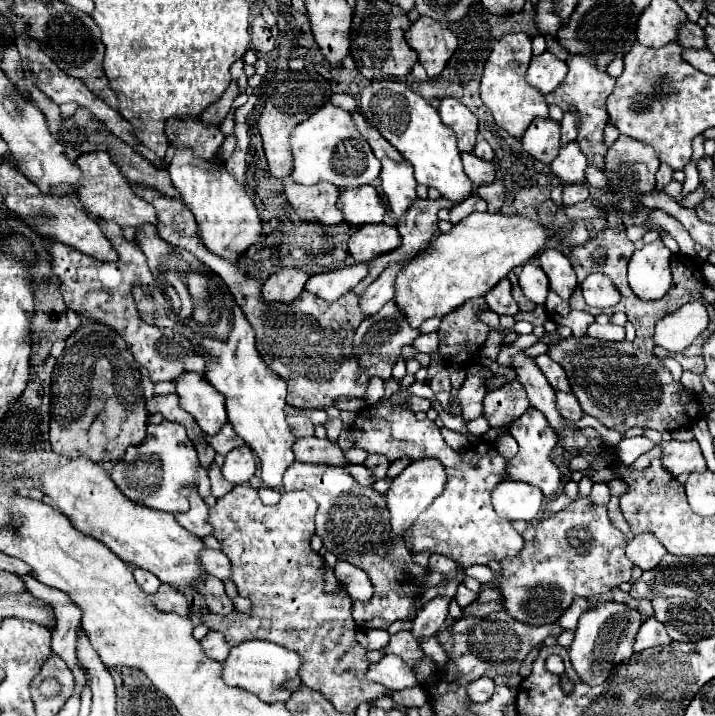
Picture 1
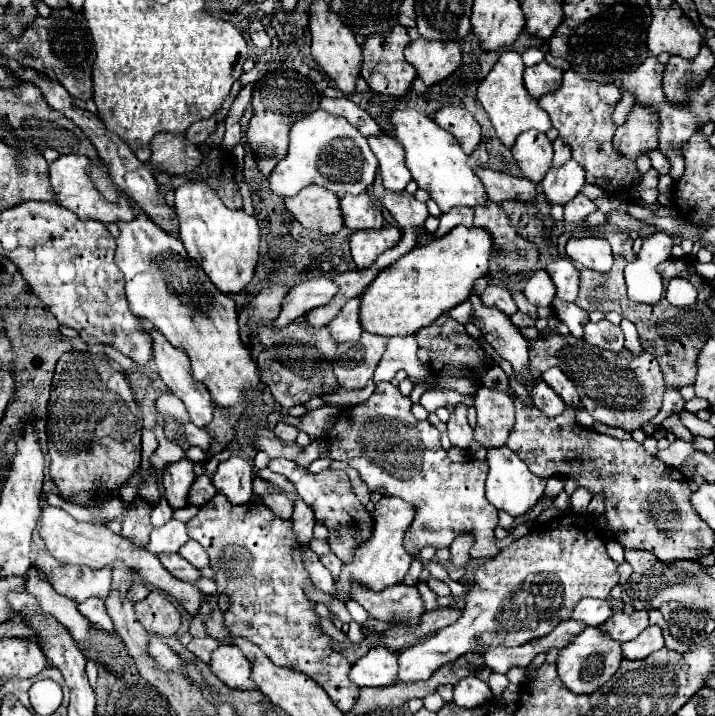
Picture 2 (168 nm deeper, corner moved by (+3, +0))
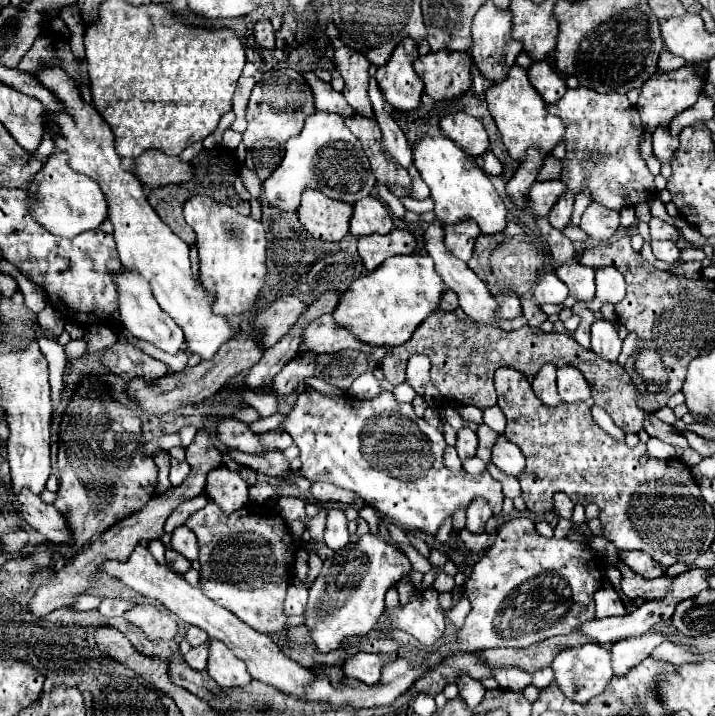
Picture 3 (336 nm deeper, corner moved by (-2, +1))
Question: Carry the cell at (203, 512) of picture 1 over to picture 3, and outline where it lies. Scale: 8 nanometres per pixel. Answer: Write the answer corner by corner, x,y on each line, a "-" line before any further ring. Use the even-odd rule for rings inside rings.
171,459
171,471
169,471
169,481
171,481
171,485
181,485
187,475
189,475
189,465
187,465
185,461

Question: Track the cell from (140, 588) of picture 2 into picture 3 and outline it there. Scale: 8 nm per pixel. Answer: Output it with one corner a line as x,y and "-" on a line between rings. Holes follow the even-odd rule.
107,597
107,599
103,599
99,611
101,611
105,617
119,617
119,615
123,615
125,611
129,611
131,607
133,607
131,601
125,601
125,599
111,599
111,597

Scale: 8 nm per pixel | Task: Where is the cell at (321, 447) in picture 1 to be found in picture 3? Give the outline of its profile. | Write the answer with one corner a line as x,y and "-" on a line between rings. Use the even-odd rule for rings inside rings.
217,419
215,431
217,431
217,439
227,447
235,447
251,455
259,455
265,451
259,441
259,435
251,433
251,429
237,419

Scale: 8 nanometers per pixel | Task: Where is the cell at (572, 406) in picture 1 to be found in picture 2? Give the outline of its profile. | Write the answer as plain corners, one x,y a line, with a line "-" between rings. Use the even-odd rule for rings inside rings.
542,380
536,384
536,388
532,388
530,396
534,400
534,406
540,408
546,416
558,416
566,408
564,400
560,400
560,396

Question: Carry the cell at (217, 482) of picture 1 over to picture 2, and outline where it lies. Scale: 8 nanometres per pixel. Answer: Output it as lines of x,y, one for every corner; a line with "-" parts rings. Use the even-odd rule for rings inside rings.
202,474
202,476
198,476
198,478
194,480
192,490
190,490
190,494
188,494
188,502
194,504
194,506
202,506
202,504
206,504
208,500
212,500
214,494
216,494
216,488
214,488
214,484
212,484
212,478
206,476
206,474

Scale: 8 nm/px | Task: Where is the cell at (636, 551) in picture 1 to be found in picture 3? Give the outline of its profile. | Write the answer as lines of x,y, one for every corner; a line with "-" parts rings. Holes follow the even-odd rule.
621,551
621,559
643,579
657,579
663,575
663,567
651,559
651,555
645,555
643,551

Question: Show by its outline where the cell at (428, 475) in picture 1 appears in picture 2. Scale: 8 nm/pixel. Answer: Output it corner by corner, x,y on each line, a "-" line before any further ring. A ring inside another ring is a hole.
384,496
384,498
380,498
376,502
372,516
374,516
372,538
358,546
354,560
344,566
344,570
342,570
342,574
340,574
338,582
336,582
338,592
336,592
334,598
342,600
342,602
350,598
350,582
352,580
372,588
374,592
380,592
386,586
402,582
404,574
410,568
412,556
408,556
408,552
404,550
402,540
404,540
404,532
408,530
408,524
412,524
412,516
414,516
412,504
408,504
408,502
404,502
404,500
396,498
396,496

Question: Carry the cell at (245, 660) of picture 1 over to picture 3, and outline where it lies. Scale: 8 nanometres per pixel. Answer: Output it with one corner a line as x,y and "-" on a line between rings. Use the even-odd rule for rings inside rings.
209,639
209,661
207,661
207,673
217,681
221,687
243,687
251,681
247,675
245,663
237,659
225,643
217,639

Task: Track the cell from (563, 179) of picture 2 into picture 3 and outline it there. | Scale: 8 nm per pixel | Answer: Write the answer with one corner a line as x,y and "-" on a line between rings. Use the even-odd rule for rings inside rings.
569,191
567,195
563,195
559,201
557,201
557,205
551,209
551,213
547,215
547,219
549,219
549,223
555,227
555,229
559,229
559,231
563,231
567,225
569,225
569,217
571,217
571,211
573,211
573,191

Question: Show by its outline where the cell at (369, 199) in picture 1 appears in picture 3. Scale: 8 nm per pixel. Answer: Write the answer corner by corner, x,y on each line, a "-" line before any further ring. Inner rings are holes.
365,197
355,203
355,213
351,219
351,235
387,235
393,229
391,215
387,207
377,197

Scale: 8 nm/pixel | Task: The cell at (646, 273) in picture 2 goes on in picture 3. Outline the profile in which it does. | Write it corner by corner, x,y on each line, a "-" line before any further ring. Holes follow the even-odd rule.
651,241
653,255
665,263
675,263
679,259
679,249
673,241

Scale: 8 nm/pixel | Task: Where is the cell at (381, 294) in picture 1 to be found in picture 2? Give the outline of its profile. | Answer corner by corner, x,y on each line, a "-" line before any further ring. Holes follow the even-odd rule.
352,298
346,302
346,306
340,310
340,314
328,324
332,338
338,344
360,340
362,324
358,320
358,314
360,314
360,298

